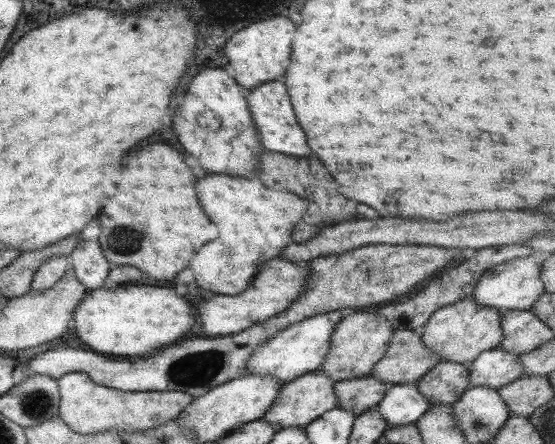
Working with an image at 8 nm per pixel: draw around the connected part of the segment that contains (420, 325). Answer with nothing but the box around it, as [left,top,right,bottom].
[376,245,532,334]

